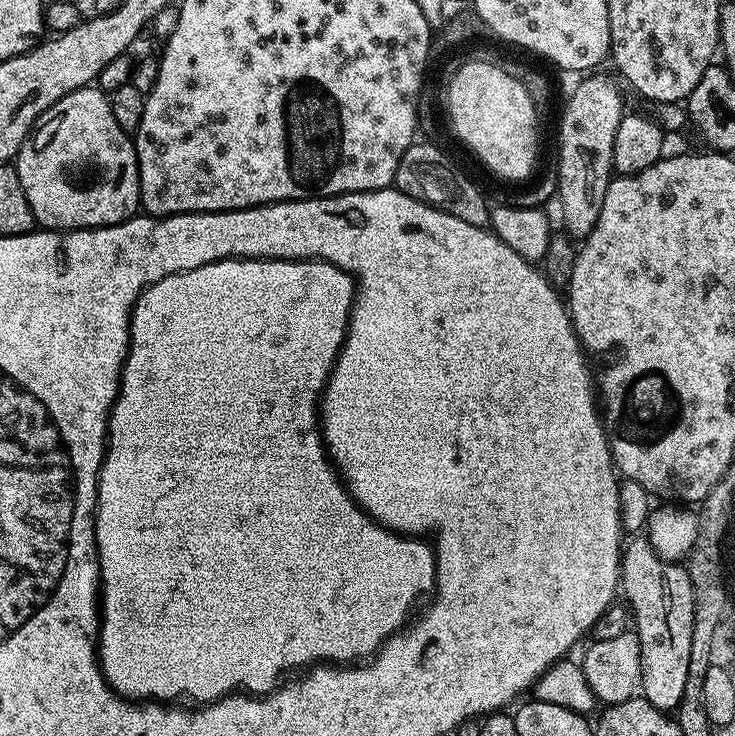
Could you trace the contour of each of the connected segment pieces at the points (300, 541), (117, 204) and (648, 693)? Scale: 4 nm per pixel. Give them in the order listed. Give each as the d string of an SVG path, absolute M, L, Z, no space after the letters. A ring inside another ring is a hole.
M219 260L206 266L198 266L189 272L170 274L154 282L138 299L132 308L132 319L128 321L128 356L124 359L124 369L120 371L120 388L112 403L112 413L108 415L108 434L104 450L104 461L98 478L98 498L96 499L96 560L100 563L100 586L98 589L98 659L100 670L109 688L121 698L132 702L195 702L203 706L223 696L233 694L267 694L275 692L281 683L280 675L291 668L307 669L331 662L344 666L349 662L364 662L376 655L380 645L396 635L409 623L413 615L412 607L420 599L431 597L436 586L436 553L427 539L406 536L392 532L383 524L373 520L344 487L333 463L328 458L328 449L320 430L318 409L324 386L332 375L332 367L340 357L340 347L348 337L348 320L352 317L352 303L356 301L356 281L349 272L324 260Z
M96 86L66 94L40 115L35 128L20 147L14 167L22 182L22 190L26 190L26 202L30 202L33 221L44 230L105 228L132 219L140 208L136 145L133 137L118 126L108 96Z
M636 538L632 545L625 547L623 549L620 558L620 586L619 591L622 593L623 599L626 601L627 605L630 607L632 612L632 623L634 625L634 631L638 638L638 642L641 644L641 674L639 691L642 693L643 699L650 702L650 706L654 706L659 712L671 713L673 710L677 709L679 703L682 702L682 694L686 685L686 678L689 673L689 663L690 663L690 640L694 629L694 590L691 589L690 578L688 577L687 567L681 566L679 563L672 563L668 560L663 560L657 554L651 545L648 543L647 539Z

